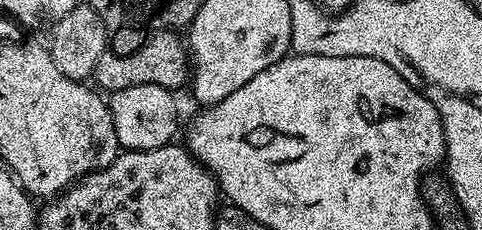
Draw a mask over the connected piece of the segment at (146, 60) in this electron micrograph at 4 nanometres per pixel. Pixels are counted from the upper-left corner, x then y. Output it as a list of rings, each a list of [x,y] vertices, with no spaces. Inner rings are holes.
[[[160,30],[150,35],[147,43],[132,54],[104,52],[95,65],[94,85],[100,91],[107,90],[106,92],[135,85],[161,85],[172,92],[178,91],[178,86],[186,87],[189,82],[189,50],[184,39],[182,42],[177,35],[170,30]]]

